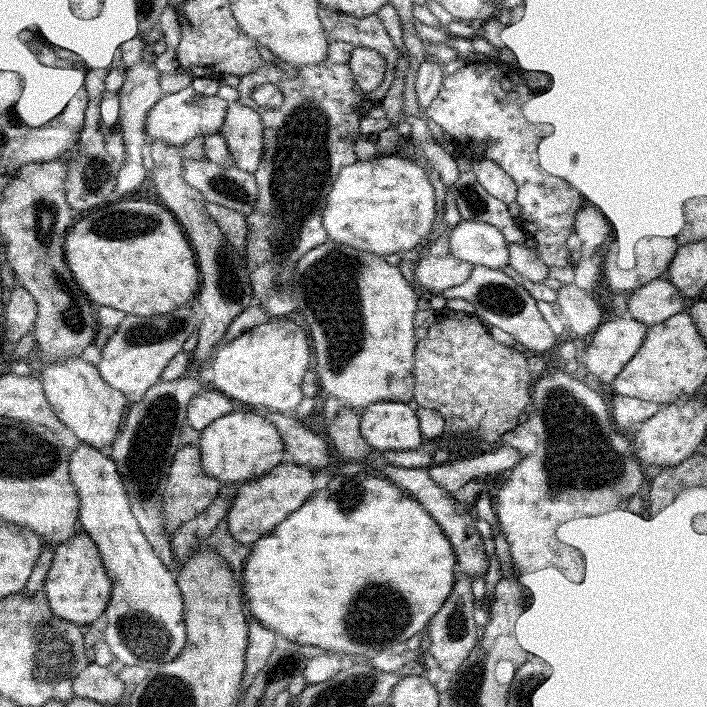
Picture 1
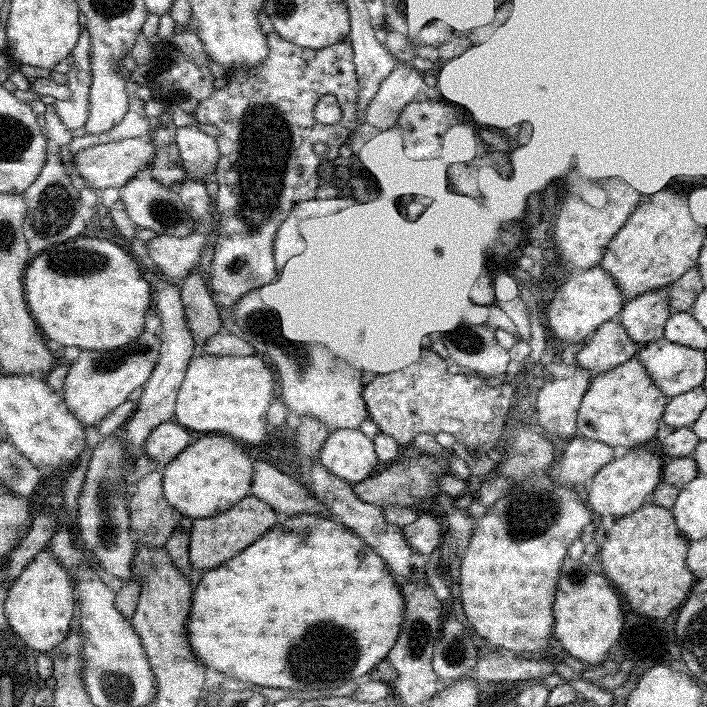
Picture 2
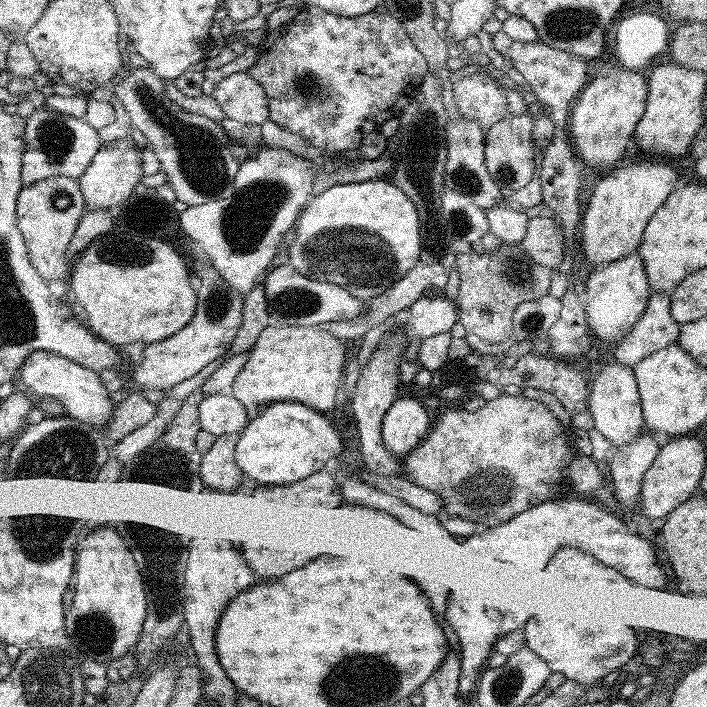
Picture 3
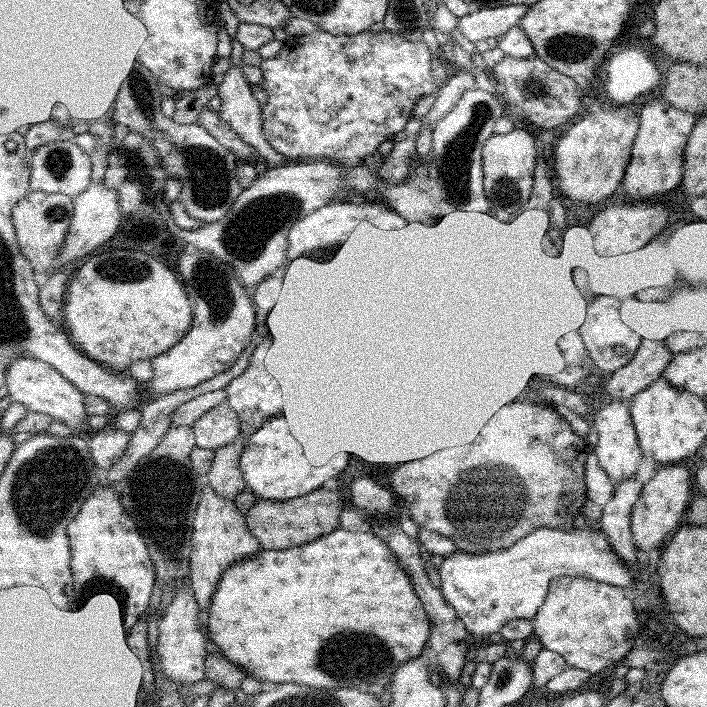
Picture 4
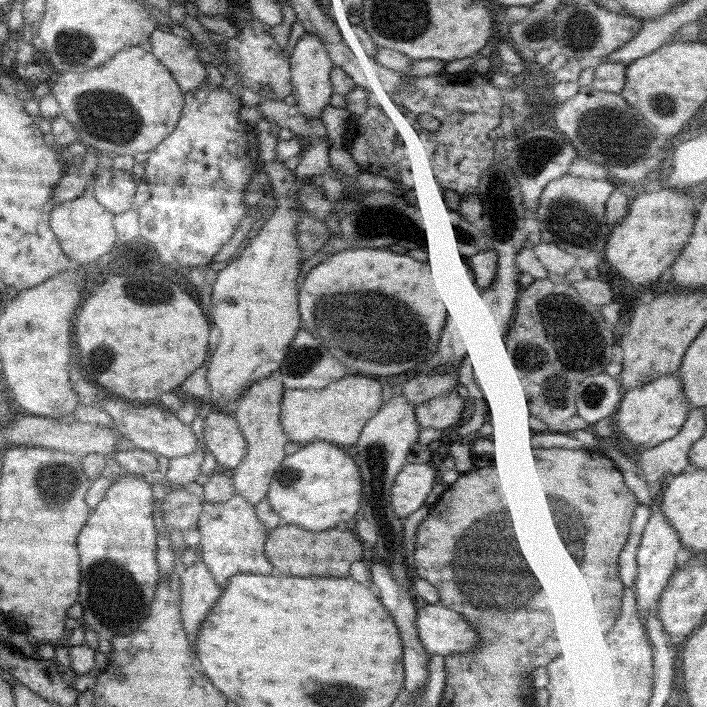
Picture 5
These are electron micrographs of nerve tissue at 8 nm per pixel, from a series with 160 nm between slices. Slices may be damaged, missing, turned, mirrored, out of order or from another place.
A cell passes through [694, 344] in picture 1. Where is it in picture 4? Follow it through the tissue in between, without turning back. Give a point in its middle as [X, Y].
[671, 424]

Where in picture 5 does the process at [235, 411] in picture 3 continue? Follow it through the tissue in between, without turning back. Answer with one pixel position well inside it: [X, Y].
[223, 434]

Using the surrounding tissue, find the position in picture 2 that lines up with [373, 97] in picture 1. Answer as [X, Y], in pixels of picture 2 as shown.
[330, 132]

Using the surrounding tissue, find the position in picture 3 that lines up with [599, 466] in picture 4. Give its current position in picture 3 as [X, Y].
[601, 452]

